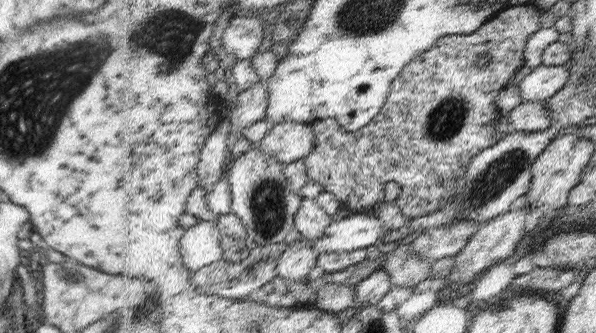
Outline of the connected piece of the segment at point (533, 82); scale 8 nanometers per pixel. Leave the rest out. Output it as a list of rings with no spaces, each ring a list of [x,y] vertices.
[[[569,63],[557,67],[541,65],[519,84],[522,101],[549,102],[563,90],[569,76]]]

